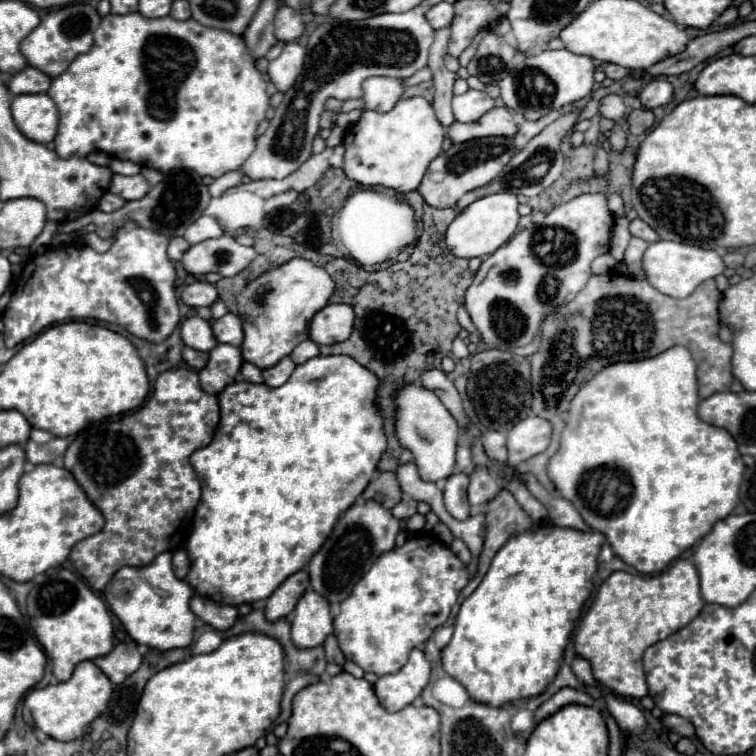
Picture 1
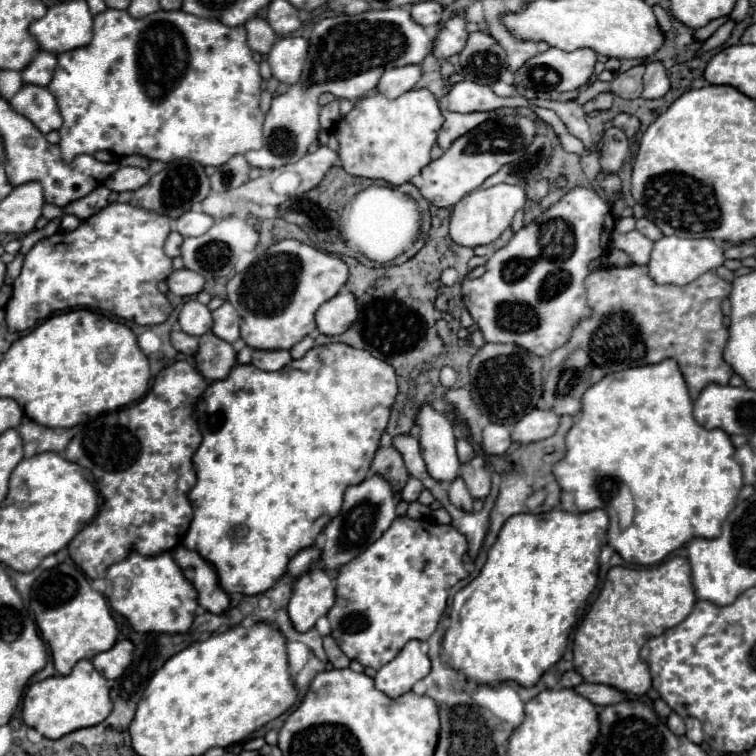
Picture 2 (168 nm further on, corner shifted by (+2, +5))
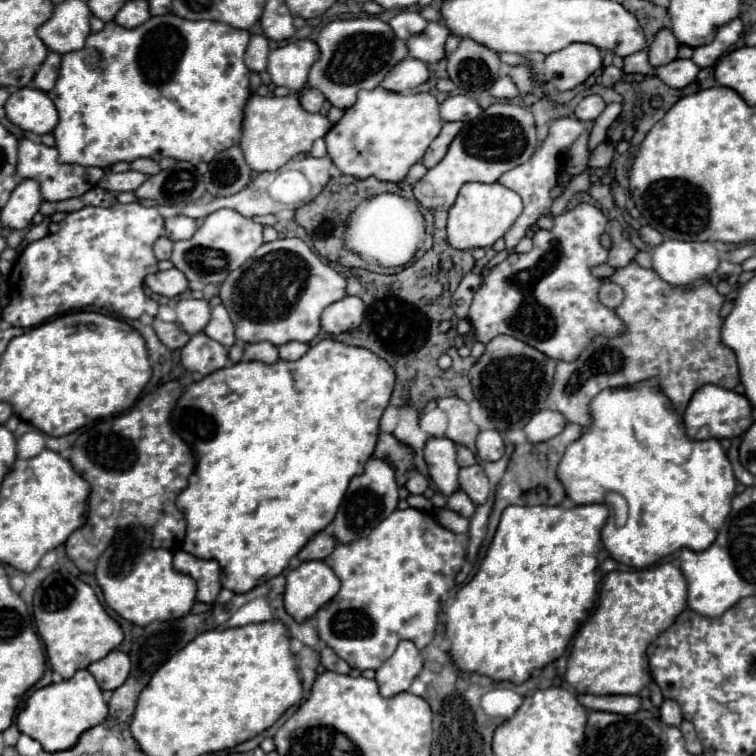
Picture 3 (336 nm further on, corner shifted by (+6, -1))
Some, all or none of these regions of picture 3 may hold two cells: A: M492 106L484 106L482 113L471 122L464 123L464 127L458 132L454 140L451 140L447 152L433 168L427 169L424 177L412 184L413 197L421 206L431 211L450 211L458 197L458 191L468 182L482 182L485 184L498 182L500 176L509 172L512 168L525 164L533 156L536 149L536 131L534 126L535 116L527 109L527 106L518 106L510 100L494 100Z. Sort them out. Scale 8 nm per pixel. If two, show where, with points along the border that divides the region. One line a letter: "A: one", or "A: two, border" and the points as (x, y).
A: one

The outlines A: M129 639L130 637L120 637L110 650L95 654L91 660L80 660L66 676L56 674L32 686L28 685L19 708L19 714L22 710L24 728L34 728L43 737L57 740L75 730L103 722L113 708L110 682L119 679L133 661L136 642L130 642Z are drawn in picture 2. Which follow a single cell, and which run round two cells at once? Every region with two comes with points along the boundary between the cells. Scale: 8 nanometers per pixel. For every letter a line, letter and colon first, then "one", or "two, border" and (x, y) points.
A: two, border (91, 660), (93, 667), (109, 682)

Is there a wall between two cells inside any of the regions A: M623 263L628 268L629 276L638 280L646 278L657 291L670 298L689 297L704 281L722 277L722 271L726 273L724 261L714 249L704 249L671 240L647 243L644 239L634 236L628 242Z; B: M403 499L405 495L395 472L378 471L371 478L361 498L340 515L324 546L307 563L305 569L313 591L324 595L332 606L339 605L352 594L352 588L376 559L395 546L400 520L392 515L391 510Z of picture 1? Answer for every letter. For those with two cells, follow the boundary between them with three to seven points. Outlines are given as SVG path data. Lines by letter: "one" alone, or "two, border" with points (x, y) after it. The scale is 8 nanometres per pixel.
A: two, border (649, 243), (641, 260), (645, 277)
B: two, border (360, 499), (371, 498), (381, 502), (390, 510)

